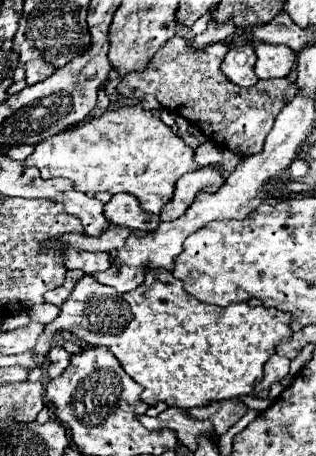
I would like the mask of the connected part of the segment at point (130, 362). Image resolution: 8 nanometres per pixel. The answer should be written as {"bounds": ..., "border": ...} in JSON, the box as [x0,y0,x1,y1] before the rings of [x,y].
{"bounds":[33,269,292,409],"border":[[[158,269],[158,271],[148,271],[140,287],[122,295],[122,309],[120,309],[120,295],[116,293],[116,289],[100,285],[92,277],[82,277],[76,289],[72,291],[70,299],[62,305],[60,315],[45,326],[33,351],[35,362],[44,364],[48,361],[45,357],[58,329],[68,329],[70,333],[74,333],[78,339],[86,341],[92,347],[100,345],[110,347],[110,351],[116,355],[124,371],[144,387],[142,391],[144,403],[156,405],[158,401],[164,401],[170,407],[192,409],[208,405],[212,401],[250,395],[252,389],[262,381],[264,363],[272,357],[276,345],[288,335],[292,335],[292,329],[288,325],[290,325],[290,313],[282,313],[278,309],[264,305],[258,307],[250,307],[248,303],[234,303],[228,307],[206,305],[196,297],[188,295],[182,287],[182,281],[178,281],[170,271]]]}

